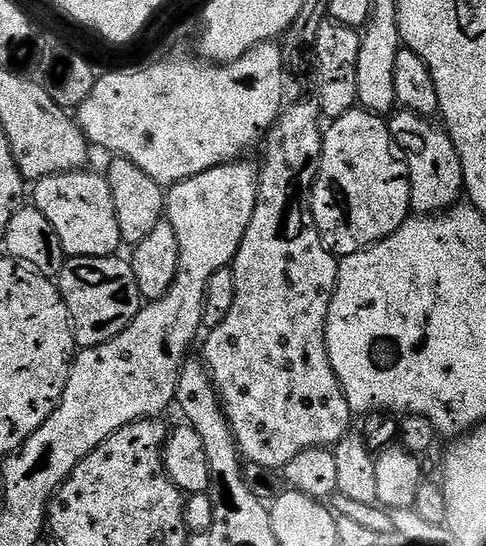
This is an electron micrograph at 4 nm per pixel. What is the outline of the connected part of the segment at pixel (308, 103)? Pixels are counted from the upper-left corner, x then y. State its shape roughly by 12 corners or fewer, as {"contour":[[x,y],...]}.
{"contour":[[307,87],[266,132],[237,297],[202,362],[248,463],[331,449],[339,272]]}

